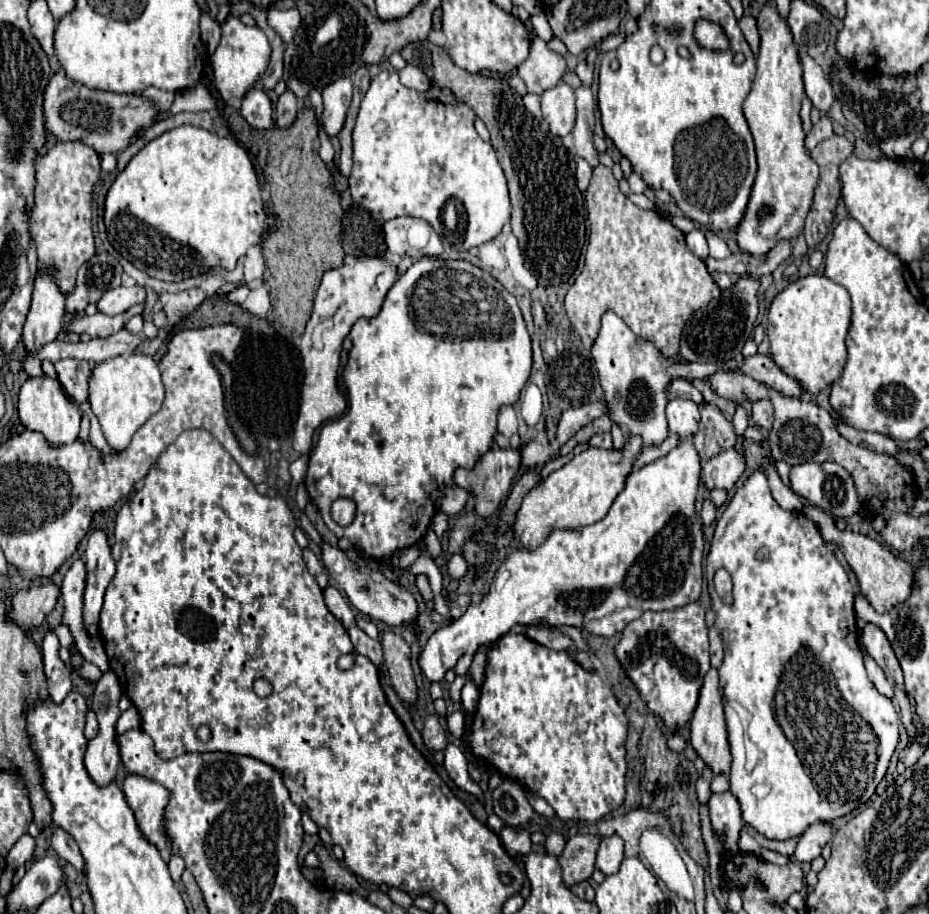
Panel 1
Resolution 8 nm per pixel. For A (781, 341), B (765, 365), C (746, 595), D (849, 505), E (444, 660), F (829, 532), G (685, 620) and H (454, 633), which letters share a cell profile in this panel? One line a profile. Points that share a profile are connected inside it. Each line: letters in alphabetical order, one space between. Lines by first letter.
A
B
C
D
E H
F
G

